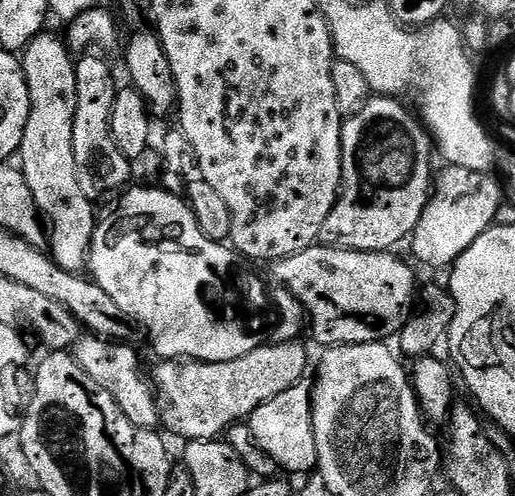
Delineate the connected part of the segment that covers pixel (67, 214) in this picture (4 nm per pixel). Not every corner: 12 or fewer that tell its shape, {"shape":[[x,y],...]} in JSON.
{"shape":[[42,32],[20,55],[29,89],[19,169],[47,250],[86,269],[94,203],[79,189],[75,65]]}

